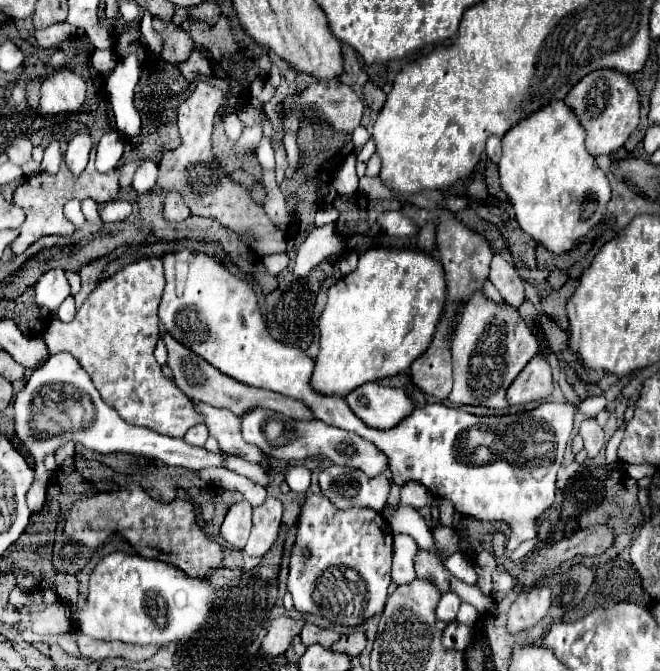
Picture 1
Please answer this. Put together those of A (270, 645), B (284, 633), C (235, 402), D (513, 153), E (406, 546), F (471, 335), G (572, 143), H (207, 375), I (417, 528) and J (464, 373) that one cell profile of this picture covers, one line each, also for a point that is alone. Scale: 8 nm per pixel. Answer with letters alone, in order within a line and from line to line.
A B
C H
D G
E
F J
I

